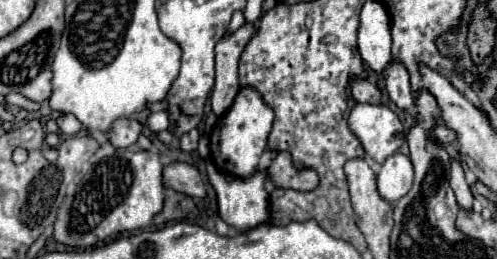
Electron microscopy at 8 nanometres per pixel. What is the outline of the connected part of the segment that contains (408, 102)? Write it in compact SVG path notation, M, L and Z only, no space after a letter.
M391 61L387 65L387 95L389 99L399 107L399 109L411 109L415 105L415 97L411 93L411 83L409 83L409 73L405 67L397 61Z

